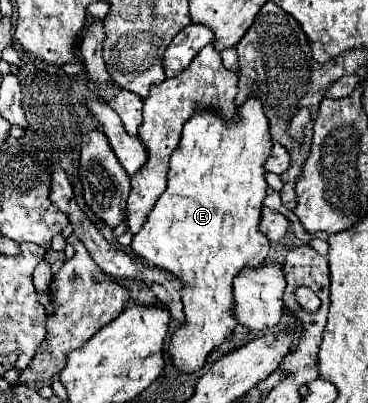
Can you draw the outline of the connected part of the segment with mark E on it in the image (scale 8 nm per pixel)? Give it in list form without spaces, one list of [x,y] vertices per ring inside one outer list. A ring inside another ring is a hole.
[[[250,95],[232,119],[224,119],[214,107],[200,107],[186,121],[182,129],[182,139],[178,149],[170,159],[168,171],[168,187],[154,203],[148,213],[146,223],[132,239],[132,251],[136,257],[144,259],[150,265],[170,271],[182,281],[182,303],[186,313],[186,323],[180,327],[170,341],[170,357],[174,365],[186,373],[198,371],[208,353],[224,343],[232,327],[236,327],[234,315],[234,299],[232,299],[232,279],[246,265],[258,265],[270,251],[270,241],[264,231],[260,231],[262,203],[266,197],[266,159],[272,151],[272,137],[268,131],[268,117],[264,115],[264,107],[260,95]]]

